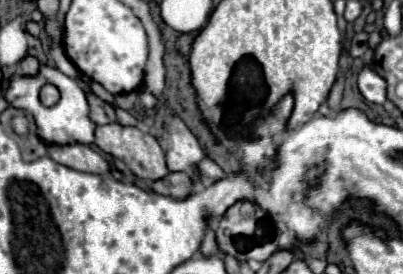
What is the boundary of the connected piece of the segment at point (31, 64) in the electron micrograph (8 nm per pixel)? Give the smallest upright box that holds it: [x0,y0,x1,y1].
[18,56,40,76]

